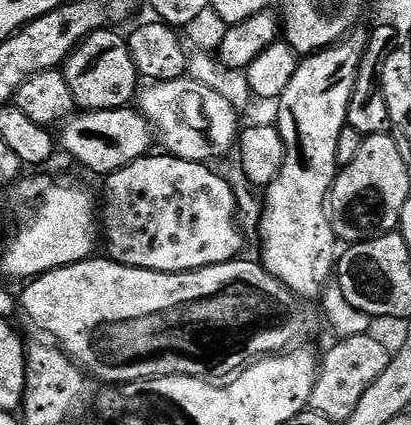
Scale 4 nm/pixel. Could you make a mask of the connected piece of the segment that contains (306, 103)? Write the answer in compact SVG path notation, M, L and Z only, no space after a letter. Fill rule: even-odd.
M356 26L332 47L317 51L302 60L293 73L285 93L277 101L279 135L283 138L285 157L281 173L265 189L267 195L261 199L261 214L258 216L259 235L263 238L261 262L273 277L277 277L294 295L304 301L318 300L337 267L337 240L329 225L327 197L335 184L335 176L340 170L337 161L337 141L343 128L347 126L347 106L353 97L353 85L357 81L357 69L361 65L363 50L367 47L368 28Z

